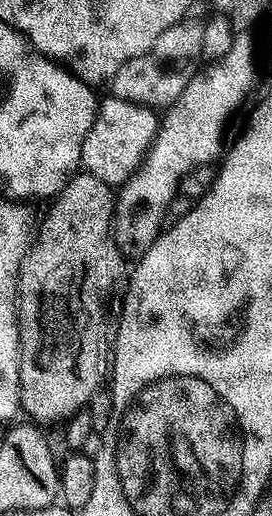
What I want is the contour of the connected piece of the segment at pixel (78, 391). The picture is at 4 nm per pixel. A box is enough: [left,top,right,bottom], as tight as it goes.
[17,171,127,425]

